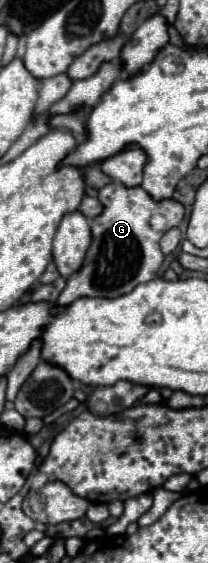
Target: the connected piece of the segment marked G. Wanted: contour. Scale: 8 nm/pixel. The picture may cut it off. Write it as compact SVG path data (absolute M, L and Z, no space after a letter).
M119 181L99 189L99 201L105 205L105 209L91 221L93 241L85 263L67 279L67 287L59 295L57 305L67 305L79 297L117 297L129 293L141 283L155 279L165 257L159 249L163 233L155 231L149 221L153 215L163 215L167 219L167 227L171 229L177 227L183 219L181 203L155 203L143 187L125 187Z

